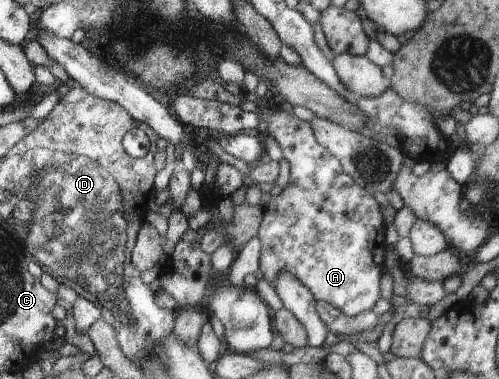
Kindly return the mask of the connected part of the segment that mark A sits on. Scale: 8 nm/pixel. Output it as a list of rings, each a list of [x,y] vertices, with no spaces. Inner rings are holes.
[[[273,105],[271,110],[259,109],[256,113],[262,118],[262,126],[257,126],[256,130],[266,136],[272,136],[278,142],[283,158],[290,164],[290,178],[289,183],[282,189],[278,195],[271,196],[270,201],[266,203],[263,208],[262,222],[260,223],[257,235],[261,242],[261,257],[259,260],[259,276],[266,278],[270,284],[280,273],[289,272],[296,275],[309,289],[312,291],[317,301],[324,301],[332,303],[338,310],[341,310],[346,316],[353,317],[364,311],[370,311],[370,308],[378,302],[380,298],[380,278],[382,278],[382,264],[378,264],[374,260],[374,256],[384,256],[384,216],[382,210],[376,202],[376,198],[372,192],[366,192],[360,188],[360,184],[353,179],[343,168],[340,161],[333,155],[326,147],[317,141],[316,132],[313,130],[311,124],[303,121],[293,114],[286,111],[280,111]]]

